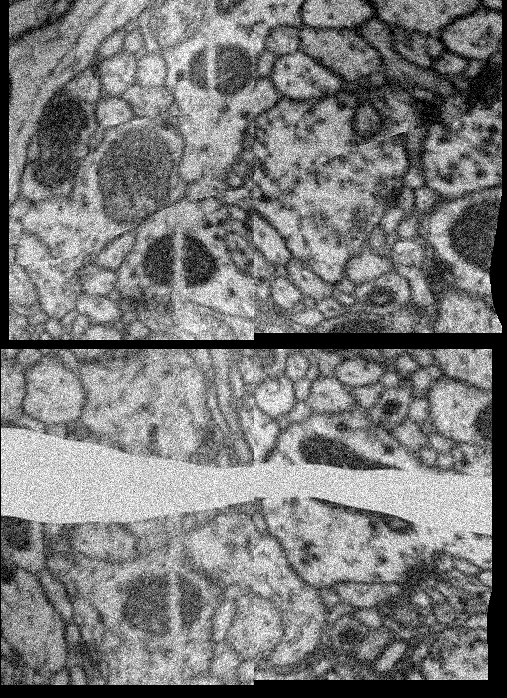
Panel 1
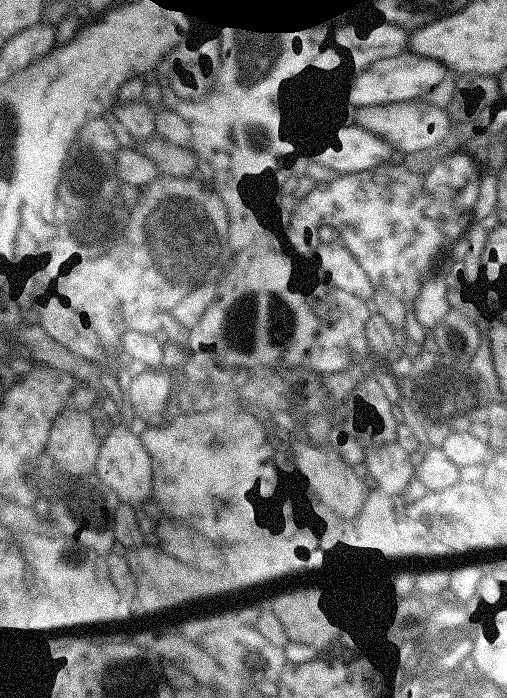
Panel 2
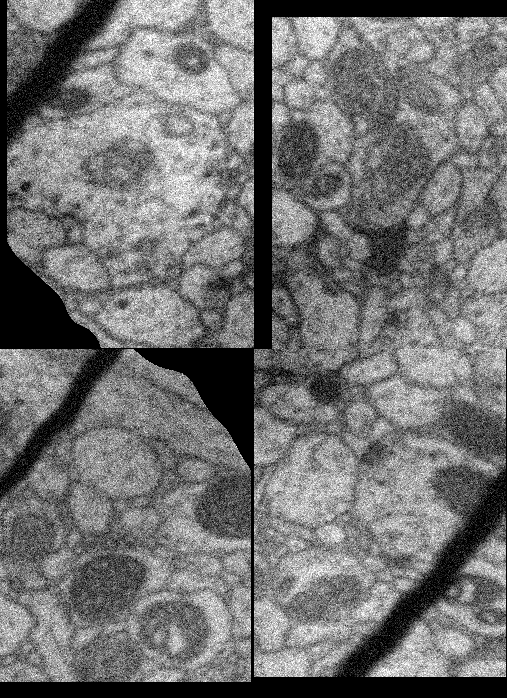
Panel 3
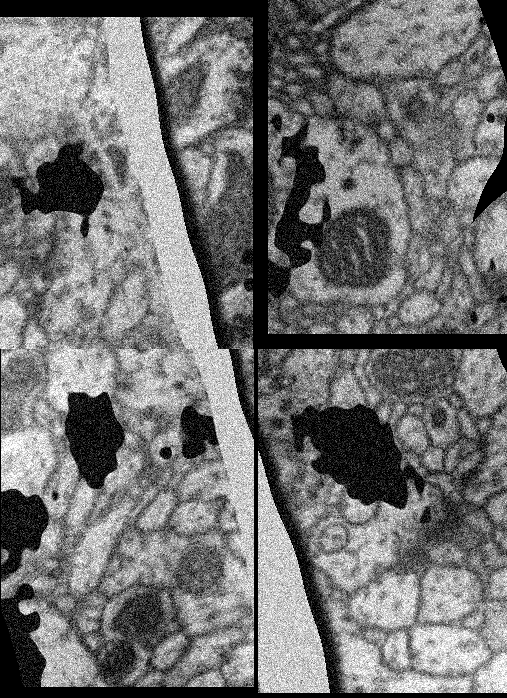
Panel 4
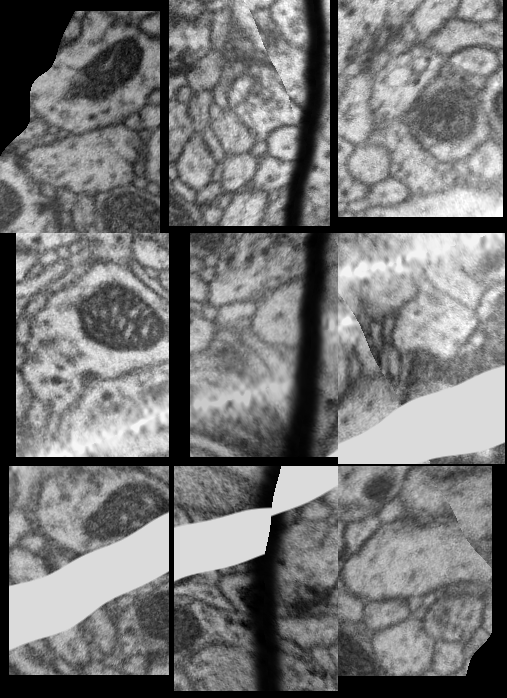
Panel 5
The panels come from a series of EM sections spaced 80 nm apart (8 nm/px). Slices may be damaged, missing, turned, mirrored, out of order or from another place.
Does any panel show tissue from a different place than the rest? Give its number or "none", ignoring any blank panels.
3

